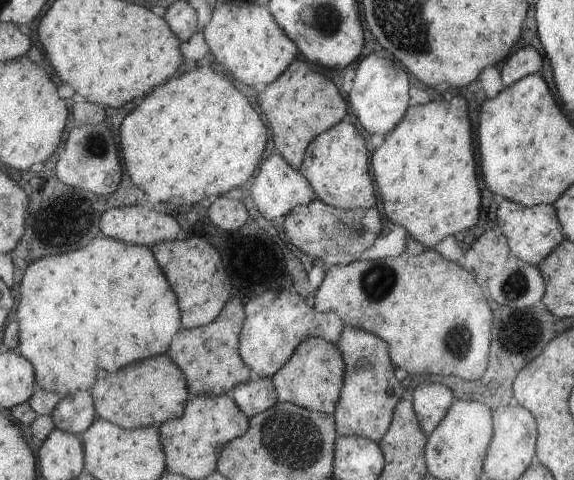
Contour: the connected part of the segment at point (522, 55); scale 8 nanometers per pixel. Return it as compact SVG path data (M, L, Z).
M521 44L519 49L510 53L506 59L503 59L502 67L497 66L502 85L507 88L511 86L516 80L522 77L536 74L540 72L542 67L542 57L538 51L533 47L524 47L526 44Z

